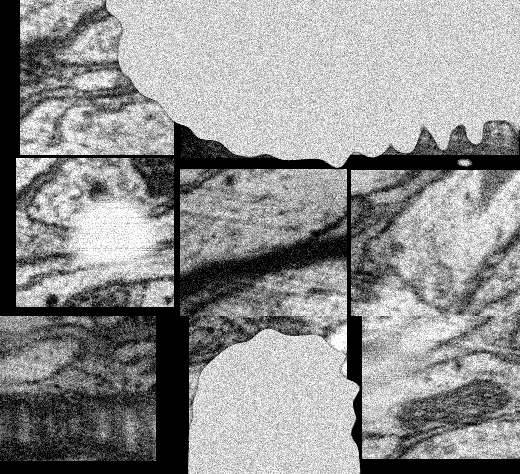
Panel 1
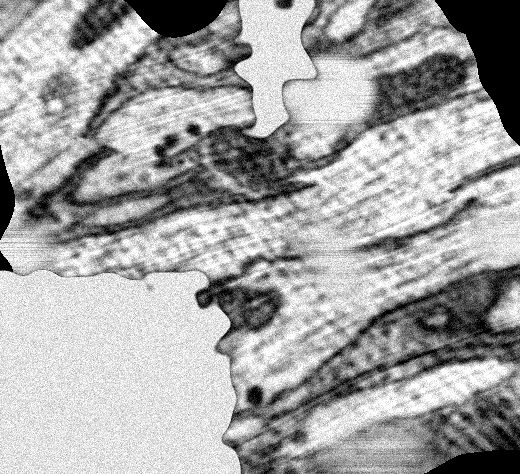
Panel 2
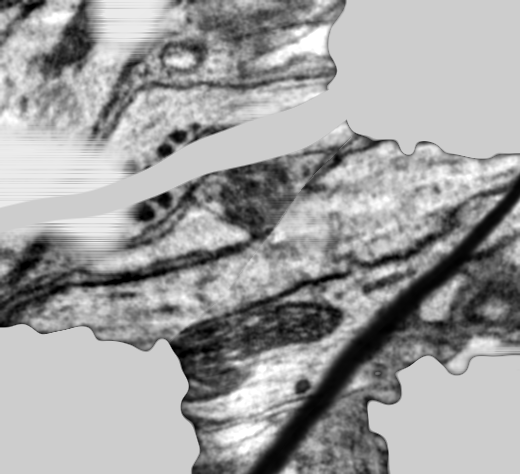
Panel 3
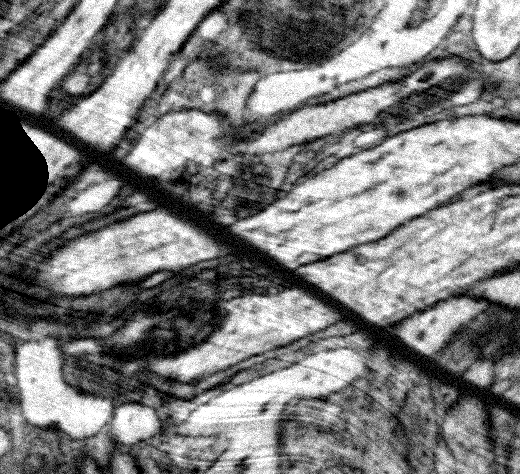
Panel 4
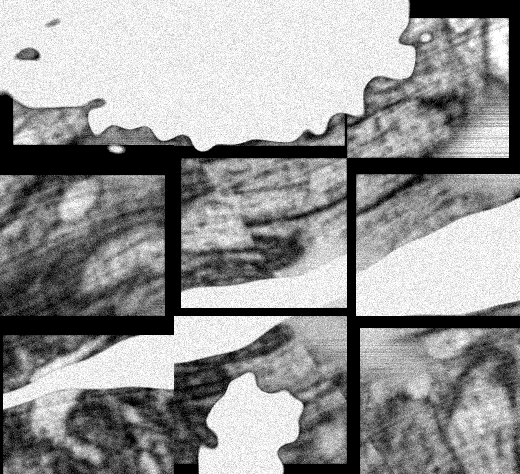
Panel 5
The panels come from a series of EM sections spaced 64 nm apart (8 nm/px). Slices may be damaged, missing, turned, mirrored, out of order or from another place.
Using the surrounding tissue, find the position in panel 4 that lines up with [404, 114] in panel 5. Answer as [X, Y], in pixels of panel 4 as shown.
[434, 138]

